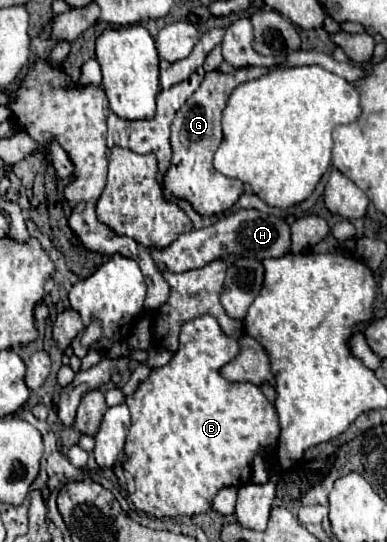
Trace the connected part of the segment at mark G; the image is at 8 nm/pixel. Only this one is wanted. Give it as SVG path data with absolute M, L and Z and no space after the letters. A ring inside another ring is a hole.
M239 68L231 74L223 72L207 72L199 90L181 106L177 118L171 126L171 148L173 158L171 166L163 176L163 194L167 200L183 198L187 200L197 214L209 218L227 212L243 194L243 182L227 178L223 174L215 174L213 170L213 154L221 144L221 114L227 106L231 92L247 82L267 74L267 68Z

